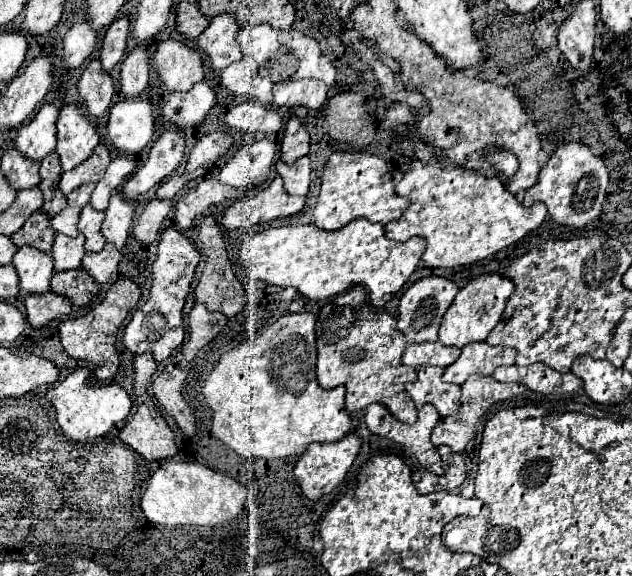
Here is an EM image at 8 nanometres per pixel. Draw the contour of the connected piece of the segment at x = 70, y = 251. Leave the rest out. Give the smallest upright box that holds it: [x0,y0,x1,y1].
[51,234,85,272]

